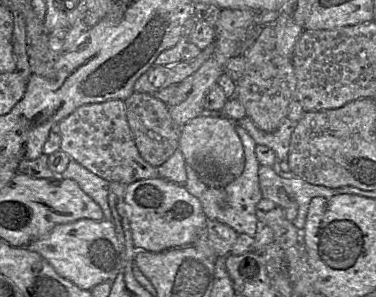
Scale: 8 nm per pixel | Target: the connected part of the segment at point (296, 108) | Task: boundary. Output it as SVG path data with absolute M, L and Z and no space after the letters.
M293 100L289 105L288 114L284 122L273 132L259 129L247 116L235 122L247 131L256 144L266 145L271 148L275 152L277 161L286 162L291 135L303 113L304 110L301 104Z

